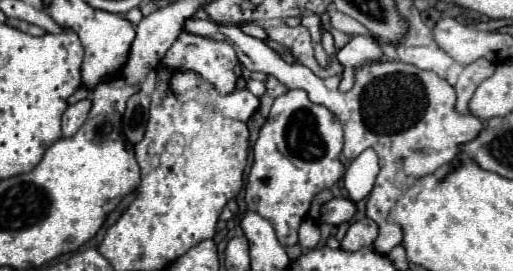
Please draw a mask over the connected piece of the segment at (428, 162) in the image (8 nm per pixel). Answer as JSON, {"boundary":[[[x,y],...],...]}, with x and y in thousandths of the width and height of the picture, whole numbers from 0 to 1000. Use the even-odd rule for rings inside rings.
{"boundary":[[[370,70],[363,85],[363,114],[448,159],[480,255],[534,277],[561,328],[593,328],[604,373],[639,395],[671,461],[674,579],[702,572],[710,550],[729,550],[737,565],[741,646],[713,742],[713,801],[737,823],[737,875],[729,882],[725,911],[749,941],[760,934],[784,889],[784,845],[752,808],[756,771],[772,749],[772,727],[780,712],[776,690],[768,690],[772,638],[784,631],[791,646],[788,675],[803,683],[811,661],[850,638],[865,609],[881,601],[897,572],[897,542],[928,513],[928,498],[943,476],[943,446],[928,424],[889,410],[889,336],[869,292],[854,284],[850,269],[803,247],[799,232],[713,232],[690,255],[686,328],[663,336],[663,269],[643,292],[624,292],[593,240],[550,225],[546,203],[530,188],[511,144],[480,129],[468,100]]]}

